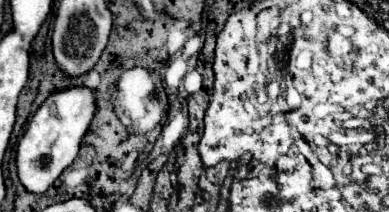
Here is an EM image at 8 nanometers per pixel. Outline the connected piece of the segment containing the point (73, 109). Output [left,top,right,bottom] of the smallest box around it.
[16,85,96,193]

